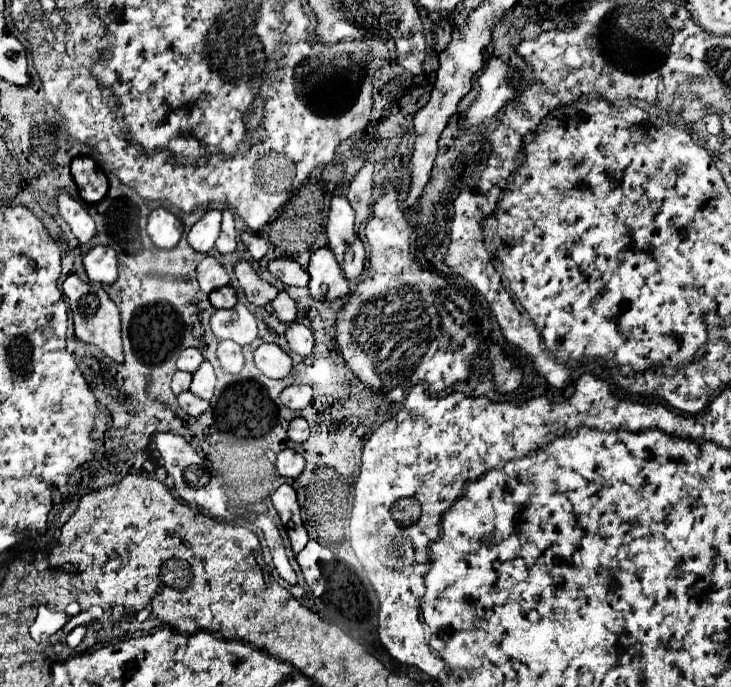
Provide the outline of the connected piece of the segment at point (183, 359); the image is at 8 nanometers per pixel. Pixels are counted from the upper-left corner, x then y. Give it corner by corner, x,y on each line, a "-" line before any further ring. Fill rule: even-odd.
185,348
181,352
181,356
177,358
177,368
193,374
199,368
201,362
203,362
203,356
201,356
201,352
197,348

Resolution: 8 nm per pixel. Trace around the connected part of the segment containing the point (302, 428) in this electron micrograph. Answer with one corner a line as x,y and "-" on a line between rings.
301,416
293,418
293,422
289,422
287,434
289,434
289,438
293,442
305,442
309,438
309,424
307,424
307,420
301,418

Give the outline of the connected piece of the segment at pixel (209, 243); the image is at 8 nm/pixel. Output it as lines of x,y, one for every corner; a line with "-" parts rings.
207,210
189,230
187,240
197,252
209,252
215,246
217,234
221,228
221,212
219,210

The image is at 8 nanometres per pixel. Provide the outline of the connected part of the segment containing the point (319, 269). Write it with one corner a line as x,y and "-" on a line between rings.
329,246
317,248
311,254
309,266
309,290
315,300
335,300
349,292
349,282
345,274
341,274
341,266
337,266
337,258

